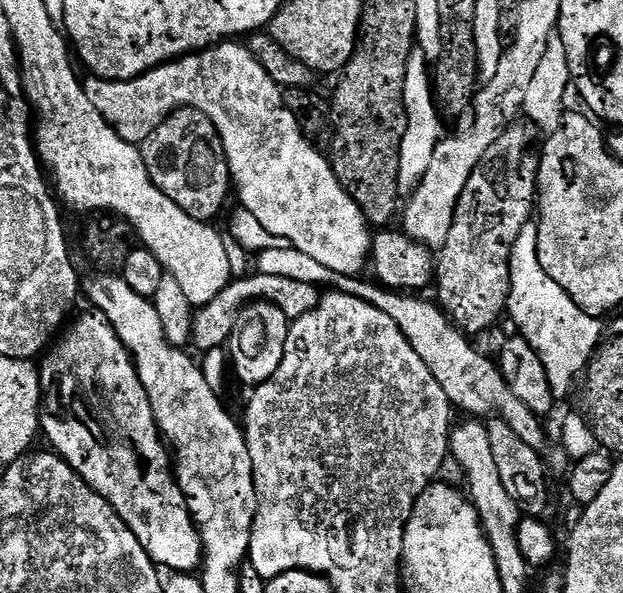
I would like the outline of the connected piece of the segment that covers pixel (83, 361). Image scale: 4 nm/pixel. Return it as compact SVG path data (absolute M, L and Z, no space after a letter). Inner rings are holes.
M88 309L88 312L86 312L72 328L70 327L71 326L69 326L67 330L51 344L50 350L43 356L43 359L45 358L44 363L41 362L39 364L40 390L42 392L40 429L43 438L48 438L49 441L52 442L51 450L59 455L61 459L66 460L68 464L83 477L86 481L86 485L88 487L93 487L94 490L96 490L100 496L115 509L118 513L118 517L122 517L122 521L126 521L126 525L134 533L134 537L138 537L142 549L146 549L146 553L152 558L153 563L156 564L157 568L165 569L164 567L169 567L167 570L172 573L195 572L202 563L202 544L200 541L198 524L192 519L192 515L188 511L188 499L182 493L180 484L176 481L174 467L170 462L169 448L166 446L165 440L160 434L160 428L156 426L154 409L146 397L146 389L142 389L142 381L136 372L135 363L132 362L132 354L124 347L124 342L120 340L118 333L112 328L110 321L101 313L101 311Z

